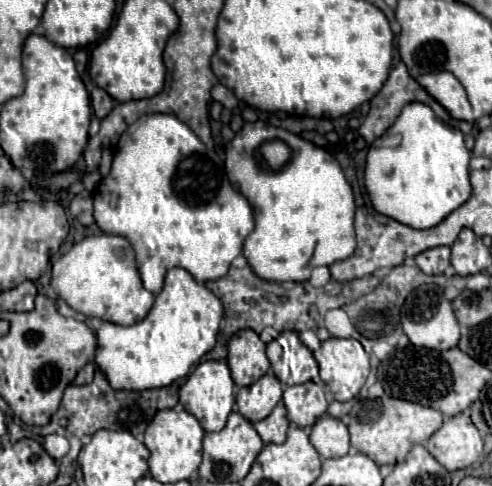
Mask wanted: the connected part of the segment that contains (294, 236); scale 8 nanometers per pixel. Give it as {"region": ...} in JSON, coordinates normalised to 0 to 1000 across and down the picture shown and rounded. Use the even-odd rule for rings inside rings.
{"region":[[[528,247],[496,255],[455,309],[459,358],[516,436],[520,469],[496,494],[496,527],[520,568],[557,580],[618,580],[642,547],[671,547],[720,523],[720,399],[671,313]],[[545,288],[573,288],[589,305],[589,325],[569,350],[549,346],[528,317],[528,300]]]}

